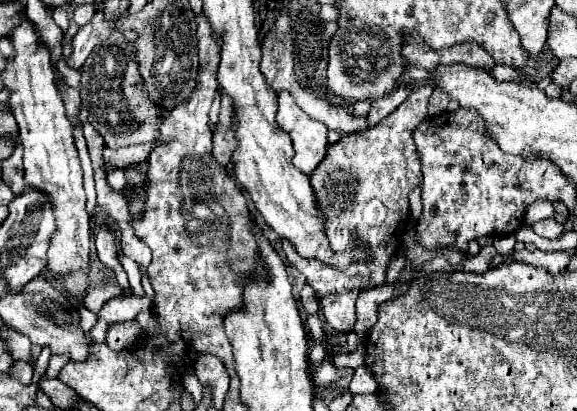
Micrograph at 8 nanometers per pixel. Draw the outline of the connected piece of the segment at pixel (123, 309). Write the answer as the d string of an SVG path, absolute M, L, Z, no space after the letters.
M135 295L133 297L117 297L117 299L107 301L97 315L98 322L90 331L92 340L95 343L105 343L108 325L119 323L119 321L131 321L149 305L151 305L149 299L141 299Z

